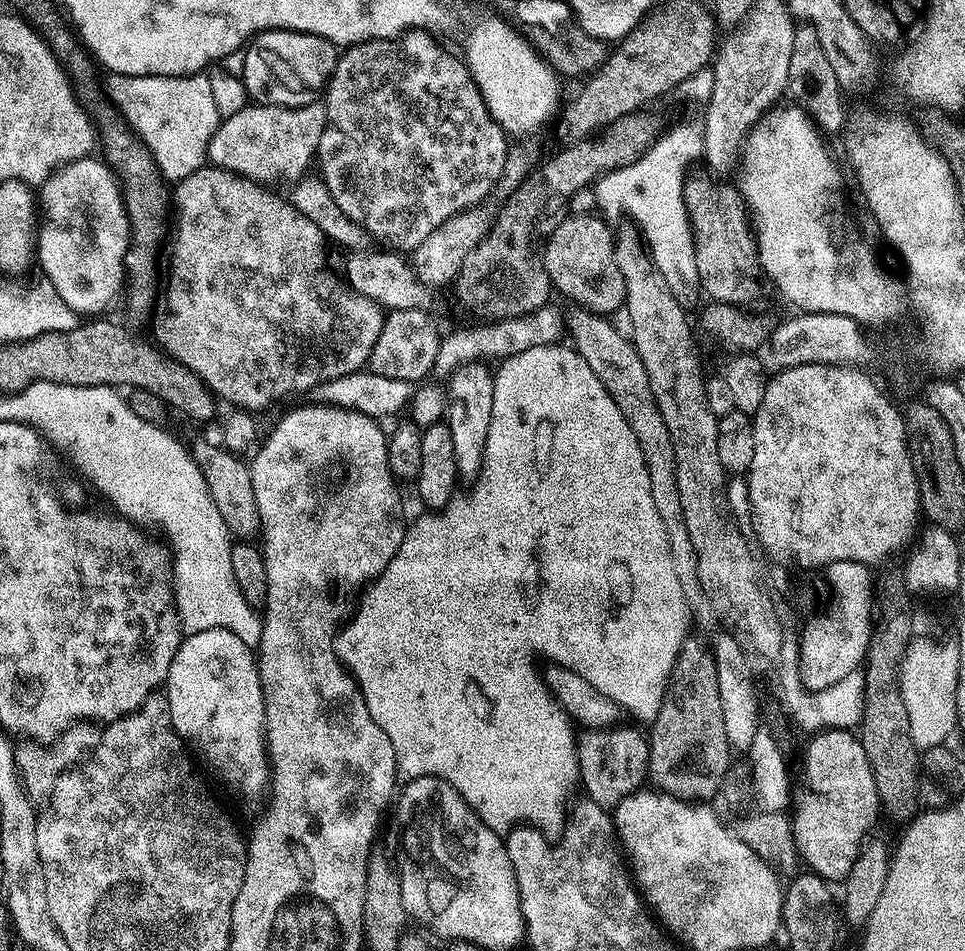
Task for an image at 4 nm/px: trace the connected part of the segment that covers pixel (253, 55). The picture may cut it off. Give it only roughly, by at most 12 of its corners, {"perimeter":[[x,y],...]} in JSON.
{"perimeter":[[289,28],[243,53],[257,104],[300,108],[323,93],[337,45]]}

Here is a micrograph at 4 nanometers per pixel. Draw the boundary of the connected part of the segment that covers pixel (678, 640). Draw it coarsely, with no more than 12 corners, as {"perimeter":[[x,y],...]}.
{"perimeter":[[568,346],[495,370],[469,500],[336,657],[397,773],[563,825],[531,652],[663,702],[688,600]]}

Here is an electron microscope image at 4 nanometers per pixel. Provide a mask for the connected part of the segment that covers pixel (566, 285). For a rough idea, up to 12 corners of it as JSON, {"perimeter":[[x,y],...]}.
{"perimeter":[[568,214],[542,248],[557,293],[601,314],[624,308],[614,232]]}

